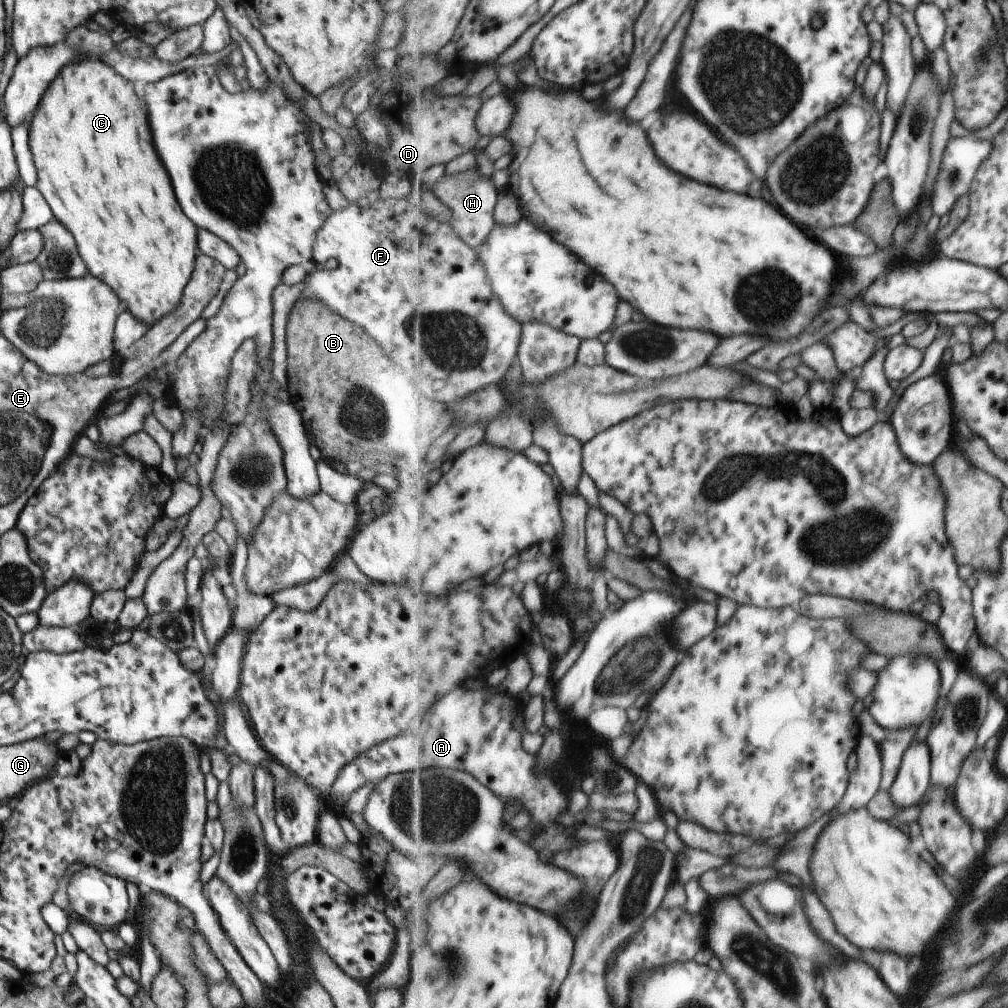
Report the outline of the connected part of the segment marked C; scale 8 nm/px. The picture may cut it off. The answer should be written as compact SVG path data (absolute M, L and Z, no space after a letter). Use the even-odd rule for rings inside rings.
M99 57L79 58L59 69L57 76L45 88L34 113L31 114L27 122L27 129L29 150L36 170L34 187L45 199L47 206L53 212L52 216L55 216L55 220L61 222L71 232L71 236L75 238L79 258L85 262L87 272L91 276L95 276L97 280L105 282L105 286L109 286L109 290L113 290L113 294L117 294L117 298L121 300L121 306L125 306L125 310L129 310L137 320L141 320L145 324L151 324L151 322L157 322L169 310L173 310L175 304L179 302L181 290L183 290L185 282L189 280L189 276L193 272L197 232L195 232L195 226L181 214L181 208L175 202L175 196L173 196L173 190L171 190L171 184L169 184L169 176L167 176L165 168L161 166L161 162L159 162L159 158L153 150L151 138L149 138L145 104L137 96L139 96L139 93L135 84L120 77L111 66L105 64Z

